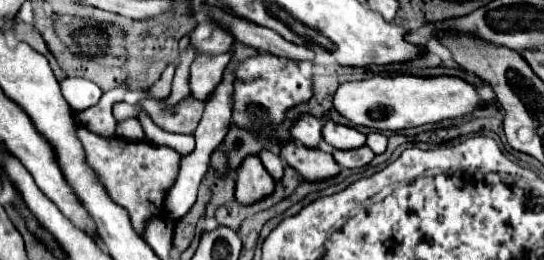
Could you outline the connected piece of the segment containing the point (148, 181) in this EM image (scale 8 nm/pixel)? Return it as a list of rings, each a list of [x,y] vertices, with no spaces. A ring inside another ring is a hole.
[[[77,124],[77,138],[85,148],[85,158],[89,168],[97,174],[99,182],[105,186],[107,194],[115,204],[127,210],[135,232],[143,238],[145,226],[151,218],[163,216],[165,196],[175,184],[179,174],[181,154],[169,146],[157,146],[147,140],[129,142],[123,138],[101,138],[89,132],[85,126]]]

